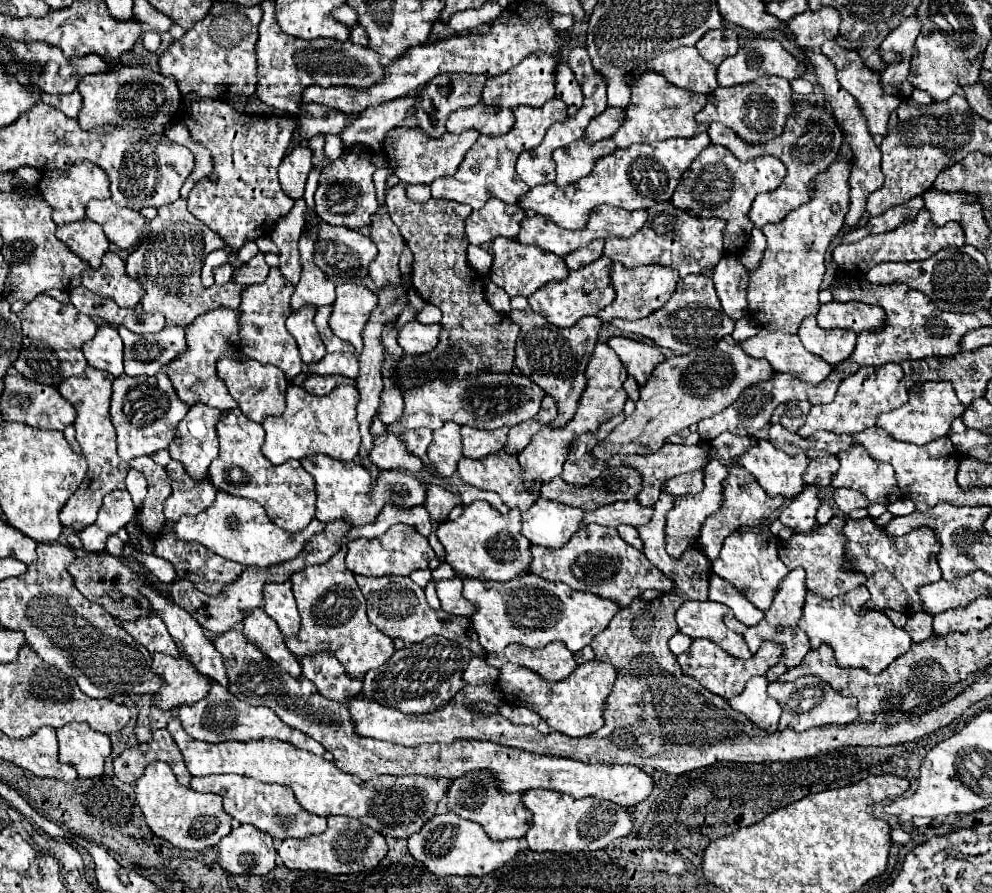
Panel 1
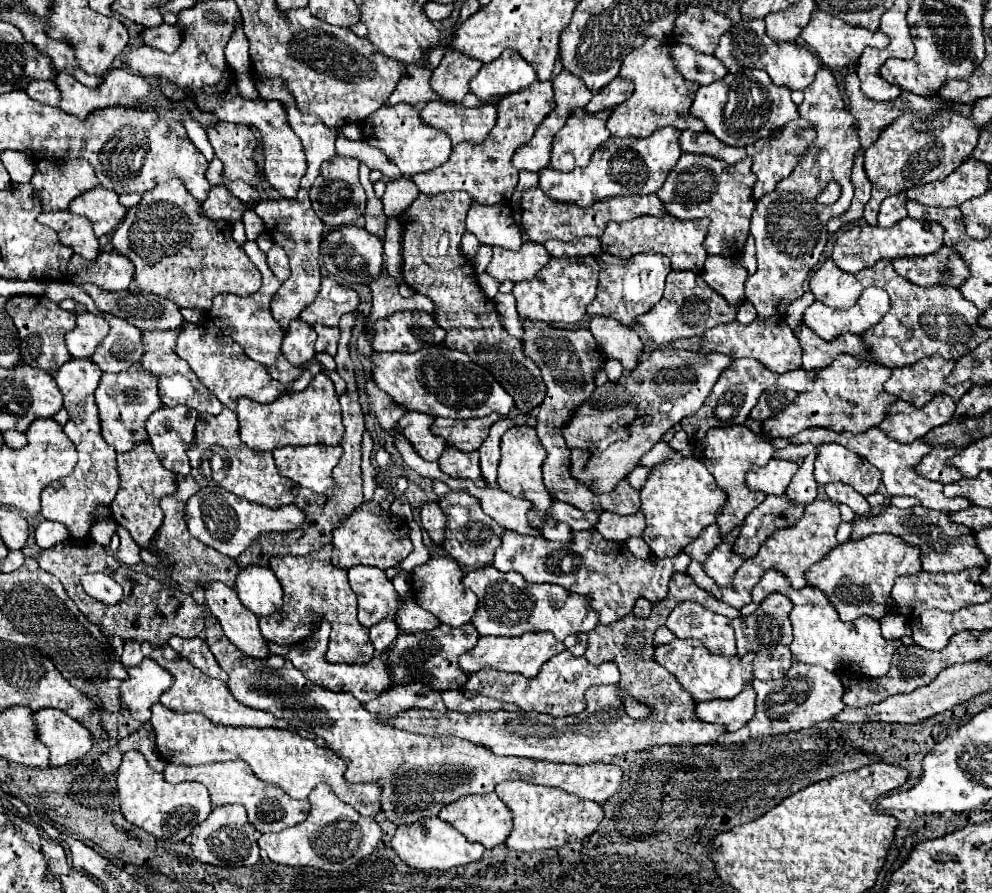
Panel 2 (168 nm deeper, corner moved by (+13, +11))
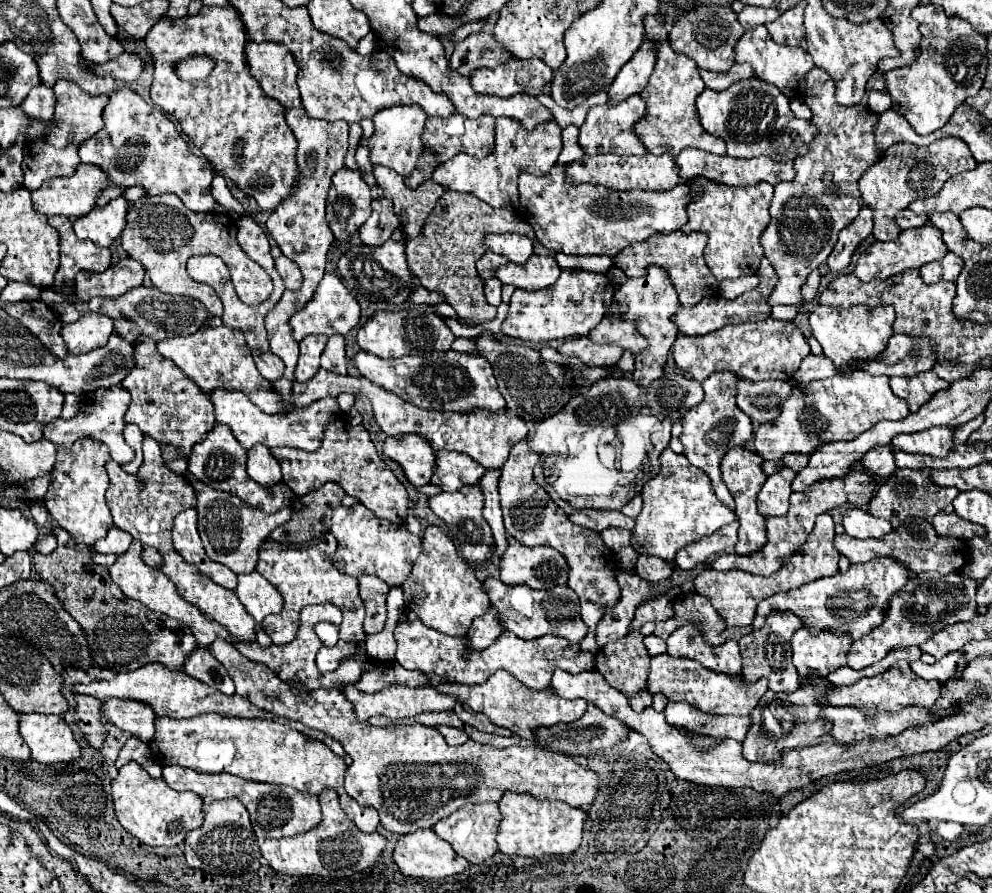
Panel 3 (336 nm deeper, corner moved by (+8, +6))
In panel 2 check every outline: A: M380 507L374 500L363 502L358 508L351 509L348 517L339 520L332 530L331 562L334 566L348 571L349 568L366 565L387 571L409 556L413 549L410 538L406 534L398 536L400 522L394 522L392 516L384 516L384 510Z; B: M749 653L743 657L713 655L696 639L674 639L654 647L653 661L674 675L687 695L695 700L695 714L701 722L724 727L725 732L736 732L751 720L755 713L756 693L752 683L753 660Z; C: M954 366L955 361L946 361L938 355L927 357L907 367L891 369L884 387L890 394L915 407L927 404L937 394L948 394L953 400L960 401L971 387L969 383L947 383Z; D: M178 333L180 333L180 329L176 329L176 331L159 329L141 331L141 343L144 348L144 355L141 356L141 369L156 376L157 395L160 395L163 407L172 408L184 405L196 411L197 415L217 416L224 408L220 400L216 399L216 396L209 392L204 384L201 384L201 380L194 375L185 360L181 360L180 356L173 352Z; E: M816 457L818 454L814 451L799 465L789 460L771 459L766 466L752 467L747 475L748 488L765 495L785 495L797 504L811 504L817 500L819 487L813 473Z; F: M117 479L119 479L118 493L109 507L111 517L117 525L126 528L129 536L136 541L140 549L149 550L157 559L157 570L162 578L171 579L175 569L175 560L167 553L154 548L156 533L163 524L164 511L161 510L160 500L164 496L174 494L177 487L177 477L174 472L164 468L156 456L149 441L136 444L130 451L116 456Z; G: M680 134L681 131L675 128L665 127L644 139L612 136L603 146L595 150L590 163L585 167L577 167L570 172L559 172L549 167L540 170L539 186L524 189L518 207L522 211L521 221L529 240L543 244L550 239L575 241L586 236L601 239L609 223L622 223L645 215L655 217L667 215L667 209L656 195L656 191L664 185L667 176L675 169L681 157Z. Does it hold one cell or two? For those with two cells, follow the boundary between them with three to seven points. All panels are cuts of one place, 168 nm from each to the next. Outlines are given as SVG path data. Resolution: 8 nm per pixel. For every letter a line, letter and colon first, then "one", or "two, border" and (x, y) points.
A: one
B: two, border (750, 685), (733, 698), (716, 698), (695, 703)
C: one
D: one
E: two, border (799, 465), (787, 483), (784, 491), (785, 494)
F: one
G: two, border (538, 187), (553, 199), (572, 201), (583, 207), (605, 196), (655, 193)

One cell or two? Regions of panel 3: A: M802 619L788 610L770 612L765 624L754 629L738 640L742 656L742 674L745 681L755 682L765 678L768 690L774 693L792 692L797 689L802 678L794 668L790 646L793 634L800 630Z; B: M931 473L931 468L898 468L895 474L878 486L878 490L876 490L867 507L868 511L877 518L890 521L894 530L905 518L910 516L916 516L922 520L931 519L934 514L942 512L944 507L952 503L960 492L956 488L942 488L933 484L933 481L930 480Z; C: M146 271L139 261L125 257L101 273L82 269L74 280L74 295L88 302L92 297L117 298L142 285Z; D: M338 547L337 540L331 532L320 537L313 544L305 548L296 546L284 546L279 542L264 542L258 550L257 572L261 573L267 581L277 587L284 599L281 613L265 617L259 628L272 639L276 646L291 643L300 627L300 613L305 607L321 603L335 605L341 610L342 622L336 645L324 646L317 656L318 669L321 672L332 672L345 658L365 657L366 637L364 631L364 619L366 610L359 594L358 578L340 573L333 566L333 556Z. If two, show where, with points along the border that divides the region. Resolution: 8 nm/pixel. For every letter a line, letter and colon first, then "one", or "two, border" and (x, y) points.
A: one
B: one
C: one
D: one

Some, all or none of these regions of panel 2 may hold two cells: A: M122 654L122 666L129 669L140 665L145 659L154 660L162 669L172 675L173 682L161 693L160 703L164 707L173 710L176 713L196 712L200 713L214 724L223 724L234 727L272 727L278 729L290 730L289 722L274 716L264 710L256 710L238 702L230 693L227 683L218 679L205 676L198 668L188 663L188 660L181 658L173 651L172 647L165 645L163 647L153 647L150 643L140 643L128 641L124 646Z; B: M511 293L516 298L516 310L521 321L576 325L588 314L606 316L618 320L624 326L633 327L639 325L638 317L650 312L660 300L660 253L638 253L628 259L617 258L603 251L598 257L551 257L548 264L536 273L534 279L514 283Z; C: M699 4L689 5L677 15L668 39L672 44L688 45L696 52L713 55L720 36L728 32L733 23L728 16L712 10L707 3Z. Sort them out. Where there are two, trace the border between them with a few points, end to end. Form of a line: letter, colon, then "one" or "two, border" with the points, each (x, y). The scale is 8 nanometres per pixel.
A: one
B: two, border (596, 257), (595, 260), (599, 267), (598, 283), (596, 295), (586, 307), (587, 313)
C: one

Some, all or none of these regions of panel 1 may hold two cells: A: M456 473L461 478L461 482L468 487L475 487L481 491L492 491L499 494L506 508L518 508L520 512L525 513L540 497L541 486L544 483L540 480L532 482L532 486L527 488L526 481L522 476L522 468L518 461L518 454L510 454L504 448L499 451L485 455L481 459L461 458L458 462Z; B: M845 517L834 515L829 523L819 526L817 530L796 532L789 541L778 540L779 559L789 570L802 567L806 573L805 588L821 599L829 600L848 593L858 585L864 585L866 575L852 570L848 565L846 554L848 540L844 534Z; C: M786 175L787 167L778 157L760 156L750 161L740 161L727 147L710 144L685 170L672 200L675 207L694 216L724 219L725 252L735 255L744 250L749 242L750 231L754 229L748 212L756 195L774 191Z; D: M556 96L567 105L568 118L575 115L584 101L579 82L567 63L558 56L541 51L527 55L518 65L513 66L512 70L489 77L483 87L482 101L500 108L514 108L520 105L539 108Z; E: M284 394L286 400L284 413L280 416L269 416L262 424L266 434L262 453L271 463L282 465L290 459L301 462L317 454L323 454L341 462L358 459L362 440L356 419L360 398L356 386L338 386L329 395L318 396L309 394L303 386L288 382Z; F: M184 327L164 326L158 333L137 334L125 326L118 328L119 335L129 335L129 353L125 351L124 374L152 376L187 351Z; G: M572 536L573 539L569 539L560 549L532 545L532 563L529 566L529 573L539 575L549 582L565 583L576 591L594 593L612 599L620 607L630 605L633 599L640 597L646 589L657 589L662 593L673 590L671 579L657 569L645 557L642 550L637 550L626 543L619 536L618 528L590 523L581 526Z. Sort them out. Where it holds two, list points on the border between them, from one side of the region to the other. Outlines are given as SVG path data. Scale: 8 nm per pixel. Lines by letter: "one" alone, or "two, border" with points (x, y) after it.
A: one
B: one
C: one
D: two, border (560, 59), (555, 70), (556, 95)
E: one
F: one
G: one

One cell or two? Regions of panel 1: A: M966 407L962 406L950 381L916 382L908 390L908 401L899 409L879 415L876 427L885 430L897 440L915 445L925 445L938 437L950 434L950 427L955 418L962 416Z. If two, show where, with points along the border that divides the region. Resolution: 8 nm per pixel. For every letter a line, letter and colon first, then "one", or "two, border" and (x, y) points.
A: one

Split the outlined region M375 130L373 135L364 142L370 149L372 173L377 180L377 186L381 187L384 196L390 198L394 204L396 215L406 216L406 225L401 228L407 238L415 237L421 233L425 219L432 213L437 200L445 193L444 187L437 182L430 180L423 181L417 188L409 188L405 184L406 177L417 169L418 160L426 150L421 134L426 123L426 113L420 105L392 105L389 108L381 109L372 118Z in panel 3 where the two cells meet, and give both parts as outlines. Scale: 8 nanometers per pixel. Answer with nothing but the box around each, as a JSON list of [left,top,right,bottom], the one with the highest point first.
[[364,105,426,177],[372,164,445,238]]

